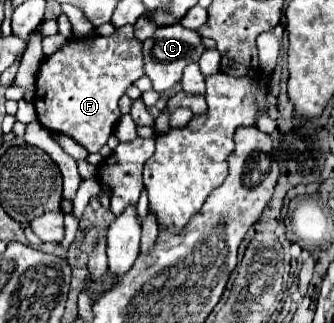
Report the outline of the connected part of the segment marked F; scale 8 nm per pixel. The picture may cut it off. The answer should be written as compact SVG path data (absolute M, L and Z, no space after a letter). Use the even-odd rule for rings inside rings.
M121 26L107 38L93 36L89 42L67 40L59 52L41 62L33 98L37 118L47 130L73 138L87 152L99 152L121 116L119 98L141 76L141 42L135 38L133 26Z

